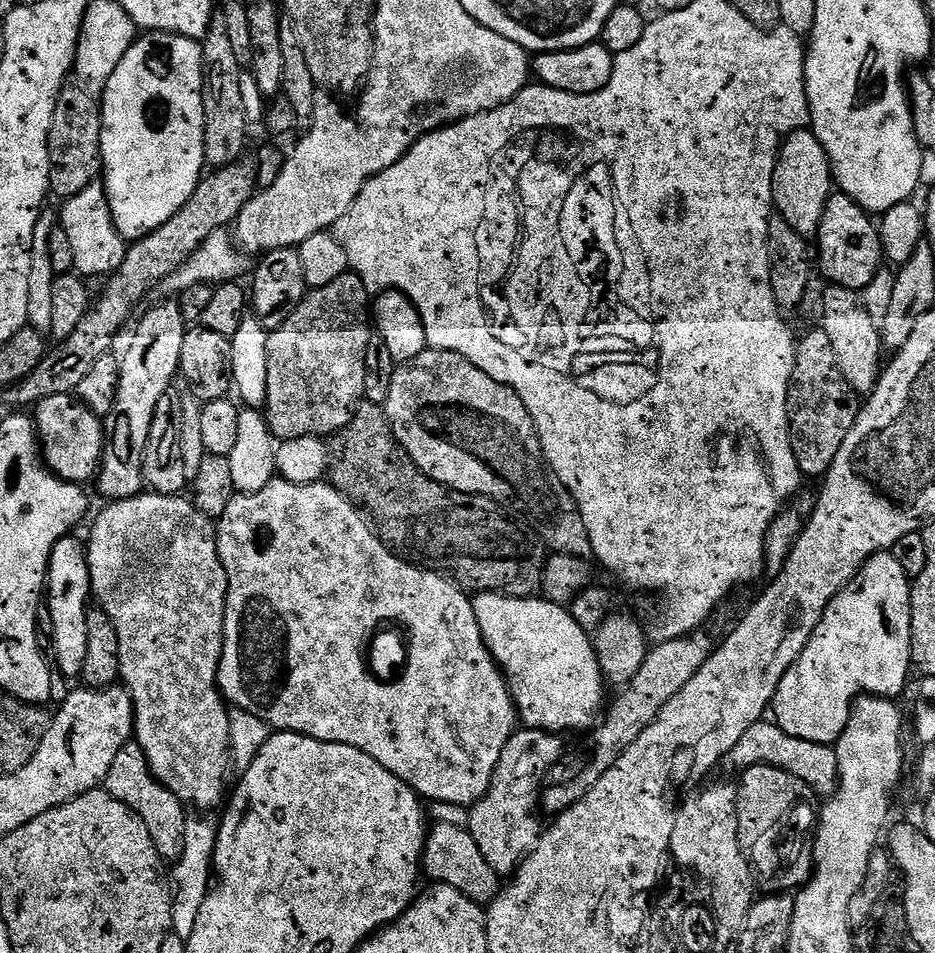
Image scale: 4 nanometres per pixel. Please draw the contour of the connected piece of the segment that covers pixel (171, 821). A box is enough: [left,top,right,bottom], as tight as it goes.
[102,742,185,857]

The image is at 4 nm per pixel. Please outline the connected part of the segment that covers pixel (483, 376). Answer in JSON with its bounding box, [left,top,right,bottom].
[382,347,592,558]

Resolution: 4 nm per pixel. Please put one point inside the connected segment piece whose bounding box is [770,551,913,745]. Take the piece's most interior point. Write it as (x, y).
(862, 645)

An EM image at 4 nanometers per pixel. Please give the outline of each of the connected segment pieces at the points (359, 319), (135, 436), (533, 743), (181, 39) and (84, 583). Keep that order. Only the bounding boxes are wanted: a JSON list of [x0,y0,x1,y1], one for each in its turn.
[[266,270,374,441],[98,303,186,501],[468,732,566,878],[100,32,206,242],[46,534,92,678]]

